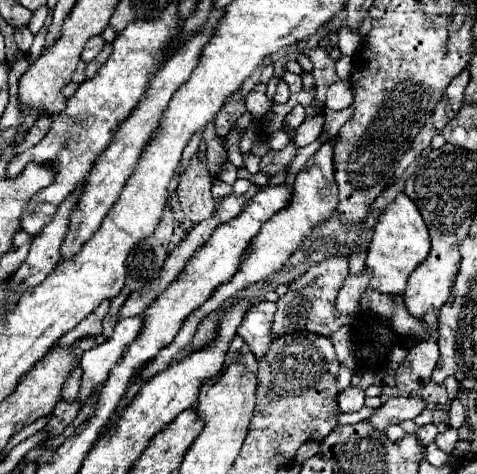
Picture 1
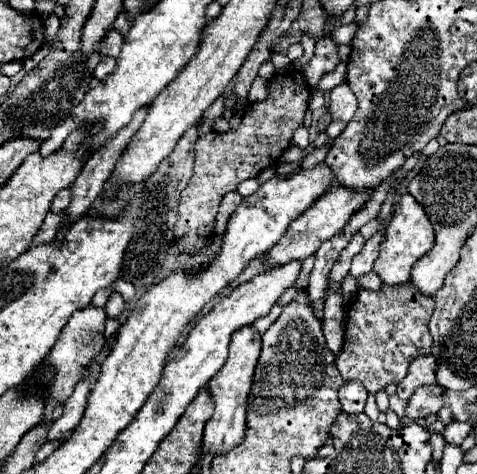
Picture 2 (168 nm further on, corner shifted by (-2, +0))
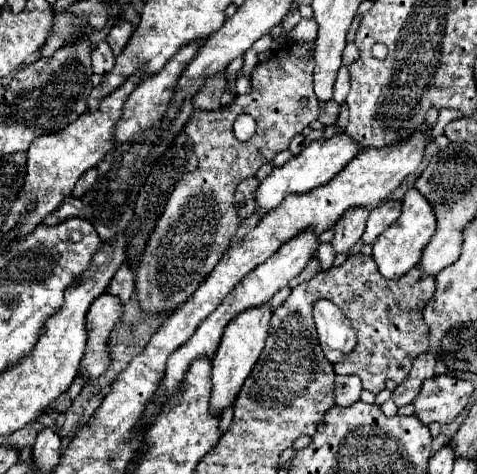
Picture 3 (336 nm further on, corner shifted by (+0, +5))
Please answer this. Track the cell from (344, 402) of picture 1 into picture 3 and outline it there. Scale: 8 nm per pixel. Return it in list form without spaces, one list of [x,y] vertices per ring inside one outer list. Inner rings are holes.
[[[338,375],[336,377],[336,389],[334,389],[336,405],[348,407],[360,399],[360,393],[362,393],[362,383],[356,375]]]

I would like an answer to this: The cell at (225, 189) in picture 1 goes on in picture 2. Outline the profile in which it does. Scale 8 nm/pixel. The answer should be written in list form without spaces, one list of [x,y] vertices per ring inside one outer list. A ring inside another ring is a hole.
[[[228,192],[224,198],[222,198],[222,204],[220,204],[220,210],[218,210],[218,216],[216,216],[216,222],[214,222],[214,236],[220,236],[224,232],[224,224],[228,224],[228,216],[236,210],[236,206],[242,202],[244,198],[238,194],[238,192]]]

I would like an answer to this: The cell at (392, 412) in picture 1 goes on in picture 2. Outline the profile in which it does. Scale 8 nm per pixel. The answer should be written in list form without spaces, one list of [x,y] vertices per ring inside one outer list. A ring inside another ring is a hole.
[[[428,386],[428,388],[418,388],[412,398],[408,400],[408,406],[404,410],[404,416],[412,422],[418,422],[422,418],[426,418],[428,414],[436,414],[442,406],[442,392],[444,388],[440,386]]]

